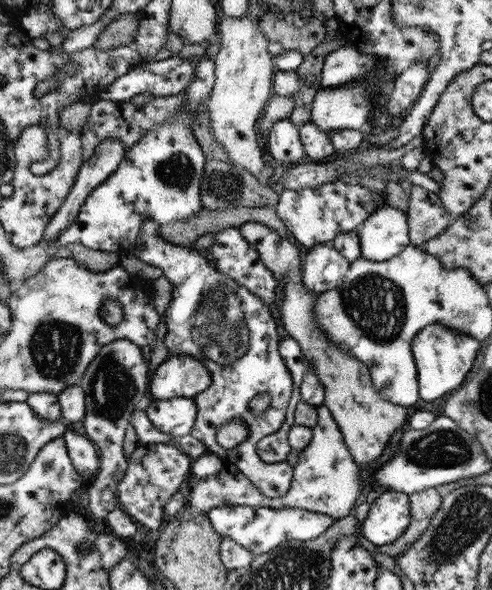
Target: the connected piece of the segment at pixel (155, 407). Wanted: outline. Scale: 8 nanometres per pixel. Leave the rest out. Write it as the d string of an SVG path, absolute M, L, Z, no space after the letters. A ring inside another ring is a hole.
M192 398L152 399L145 411L153 427L179 438L188 435L196 425L198 405Z

